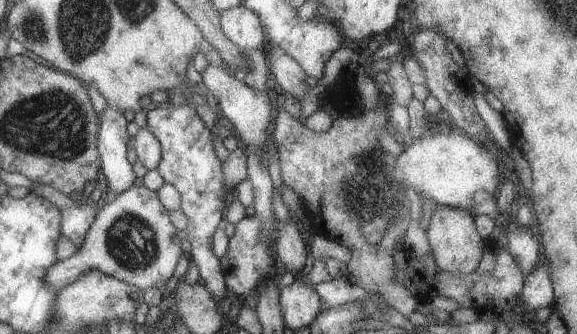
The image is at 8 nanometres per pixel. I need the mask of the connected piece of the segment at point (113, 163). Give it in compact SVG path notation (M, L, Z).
M106 104L106 108L102 115L99 115L99 127L97 132L96 146L101 162L104 180L107 186L107 196L115 197L117 194L124 192L132 182L134 182L134 174L132 173L132 157L131 157L131 140L126 133L126 120L122 111Z

